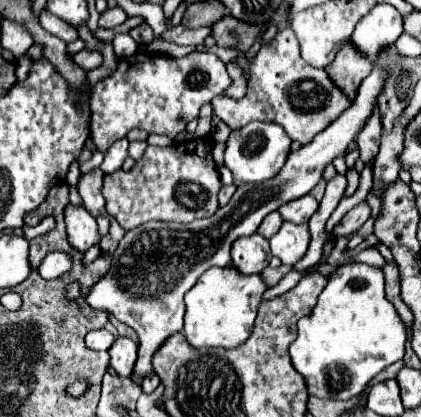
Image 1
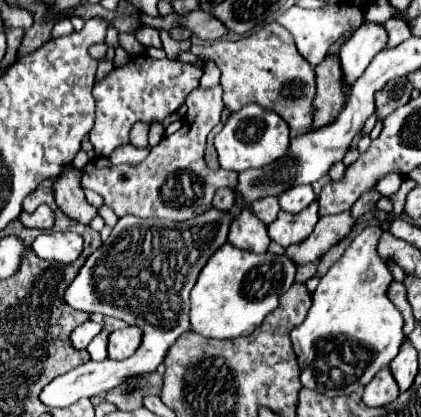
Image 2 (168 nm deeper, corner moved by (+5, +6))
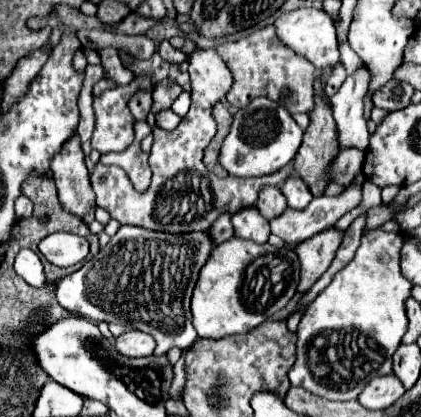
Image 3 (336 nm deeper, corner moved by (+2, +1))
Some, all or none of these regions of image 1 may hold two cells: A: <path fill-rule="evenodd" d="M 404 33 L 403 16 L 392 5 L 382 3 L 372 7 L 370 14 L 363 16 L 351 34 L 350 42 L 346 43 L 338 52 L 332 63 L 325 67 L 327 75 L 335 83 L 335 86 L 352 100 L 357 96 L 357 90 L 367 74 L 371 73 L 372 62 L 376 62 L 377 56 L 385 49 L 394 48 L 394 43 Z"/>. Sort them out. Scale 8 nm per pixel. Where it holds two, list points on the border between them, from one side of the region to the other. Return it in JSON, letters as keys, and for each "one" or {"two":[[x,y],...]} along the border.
{"A":{"two":[[350,41],[350,44],[364,54],[371,62]]}}

